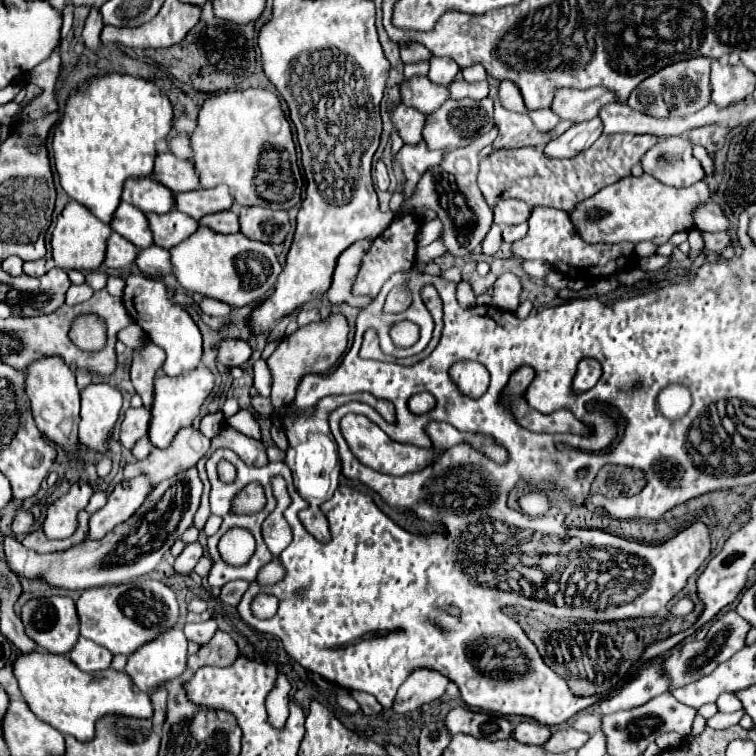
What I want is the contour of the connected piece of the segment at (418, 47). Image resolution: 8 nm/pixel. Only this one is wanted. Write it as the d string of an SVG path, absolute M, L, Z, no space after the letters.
M417 42L401 44L399 50L401 50L403 62L415 62L415 60L429 60L431 58L431 52L423 44L417 44Z

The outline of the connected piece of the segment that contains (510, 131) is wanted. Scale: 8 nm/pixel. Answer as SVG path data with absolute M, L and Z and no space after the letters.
M487 76L487 80L489 80L489 88L491 88L489 97L494 101L494 122L497 122L497 128L499 128L499 136L495 138L493 148L545 146L549 140L563 134L563 130L567 130L571 126L571 122L563 120L555 126L553 132L539 136L539 130L535 130L535 126L529 124L527 114L517 114L517 112L509 112L509 110L501 108L497 95L499 83L497 80L493 80L493 76Z

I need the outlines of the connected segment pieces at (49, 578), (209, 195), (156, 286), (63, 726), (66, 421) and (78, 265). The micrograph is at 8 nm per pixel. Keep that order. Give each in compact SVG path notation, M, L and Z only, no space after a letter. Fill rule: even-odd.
M189 468L169 480L163 480L157 488L153 488L143 506L129 520L125 520L125 524L119 524L115 532L109 532L109 536L103 536L101 540L87 540L85 544L53 554L31 552L15 536L7 536L3 540L5 560L15 574L27 580L39 578L53 588L85 590L93 586L125 584L139 576L151 574L161 562L163 554L173 546L177 536L193 524L193 516L199 508L201 490L203 482L199 480L197 468ZM163 496L165 502L161 502Z
M215 186L209 190L189 190L175 194L175 208L195 220L209 212L229 210L233 204L233 196L227 186Z
M143 274L129 276L125 294L123 294L123 304L133 318L135 324L143 328L143 332L165 350L167 358L163 362L163 370L167 376L179 376L187 370L193 370L199 366L203 348L201 348L201 332L193 318L175 302L171 302L167 286L161 280L147 278Z
M27 652L27 654L19 654L13 660L13 676L19 682L19 690L23 694L23 700L27 702L27 706L47 724L51 724L53 728L57 728L61 734L71 734L77 740L85 742L93 738L95 732L95 722L97 718L113 712L113 714L121 714L121 716L131 716L131 718L151 718L153 716L153 708L151 708L151 700L147 692L141 692L135 688L133 680L129 680L129 676L125 672L117 672L113 668L107 668L105 672L81 672L67 656L61 654L49 654L49 652Z
M59 356L37 360L37 364L29 364L29 368L25 370L25 392L31 400L31 412L37 428L55 444L63 446L71 454L71 458L75 458L79 454L79 388L75 384L75 372L71 368L65 368L65 362L61 362Z
M69 202L65 210L59 214L55 230L51 234L51 248L53 248L53 260L55 266L63 270L97 270L105 258L105 242L111 234L111 226L95 218L85 206L77 202Z

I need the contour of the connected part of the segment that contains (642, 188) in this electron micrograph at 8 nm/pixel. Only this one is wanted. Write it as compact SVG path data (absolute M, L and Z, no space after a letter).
M639 176L639 178L625 178L617 184L605 186L601 192L593 194L589 200L583 200L569 212L569 218L581 238L585 242L597 244L619 244L619 242L653 242L657 246L669 242L669 238L679 230L693 228L691 210L699 204L709 200L709 188L701 180L689 188L673 188L657 182L653 176Z

